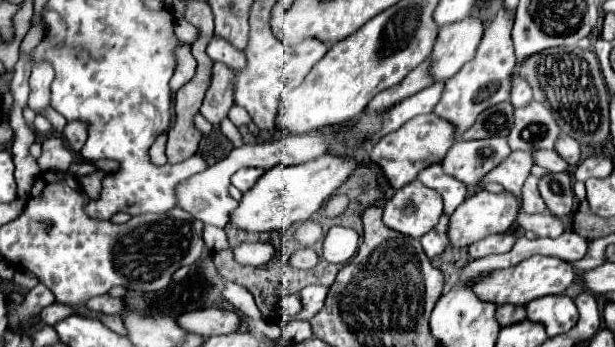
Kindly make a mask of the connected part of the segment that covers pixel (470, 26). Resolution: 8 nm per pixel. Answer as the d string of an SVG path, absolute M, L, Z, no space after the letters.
M467 17L461 23L441 27L435 47L431 51L431 75L433 83L445 83L451 79L467 61L475 57L483 35L483 23Z

